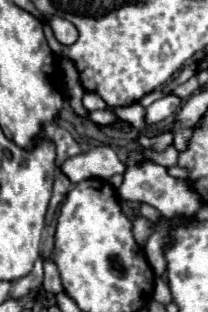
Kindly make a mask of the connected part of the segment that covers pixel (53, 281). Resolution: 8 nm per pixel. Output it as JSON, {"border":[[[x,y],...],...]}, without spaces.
{"border":[[[52,260],[44,262],[44,284],[42,284],[42,288],[46,292],[50,292],[50,294],[58,294],[58,292],[64,290],[62,282],[60,282],[60,276],[58,276],[56,266],[52,264]]]}

